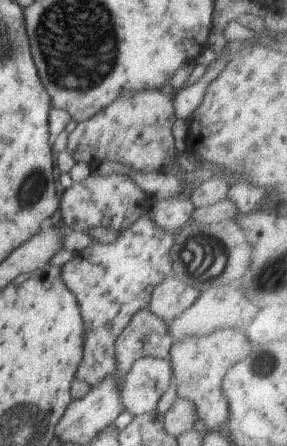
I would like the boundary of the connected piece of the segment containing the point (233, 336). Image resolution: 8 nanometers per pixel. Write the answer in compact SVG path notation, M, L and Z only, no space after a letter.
M220 329L204 337L188 335L183 339L174 339L170 347L169 358L173 381L177 386L177 398L186 399L195 404L197 416L208 430L223 429L226 426L229 420L229 406L223 395L221 382L234 364L248 358L250 354L248 338L238 330Z

